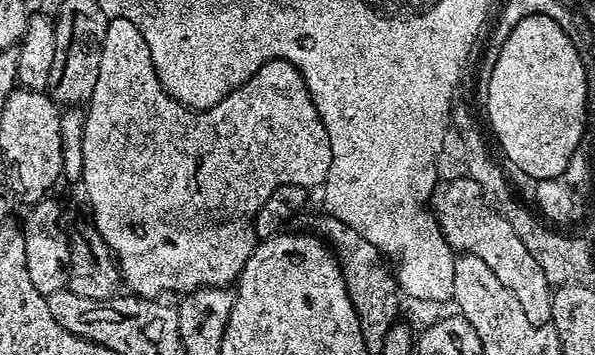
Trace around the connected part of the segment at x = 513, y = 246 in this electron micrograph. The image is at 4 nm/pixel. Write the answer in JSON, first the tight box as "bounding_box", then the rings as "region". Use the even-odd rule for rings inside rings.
{"bounding_box":[432,175,552,325],"region":[[[468,175],[461,176],[447,185],[445,182],[432,198],[432,212],[438,220],[444,239],[459,254],[471,253],[484,259],[484,263],[492,267],[496,279],[500,279],[500,283],[504,283],[504,287],[508,287],[508,291],[512,291],[512,295],[520,299],[524,315],[528,315],[530,322],[537,325],[551,324],[552,287],[544,271],[540,271],[540,263],[536,263],[528,247],[520,243],[520,235],[512,231],[508,219],[504,219],[486,200],[480,183],[476,183]]]}

